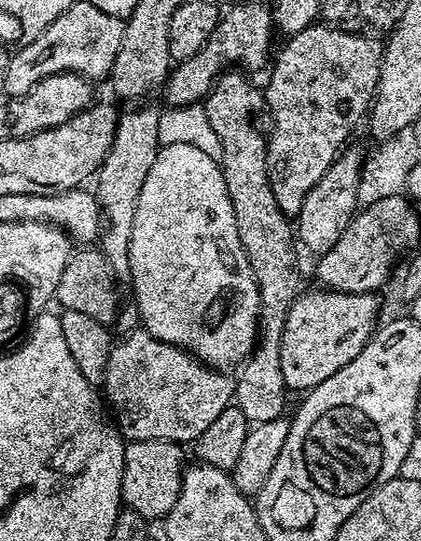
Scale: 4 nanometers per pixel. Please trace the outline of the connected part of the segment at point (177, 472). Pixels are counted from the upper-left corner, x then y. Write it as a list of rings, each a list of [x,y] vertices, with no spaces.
[[[133,440],[124,446],[124,469],[120,483],[123,503],[150,520],[164,520],[174,510],[182,490],[185,449],[172,440]]]

